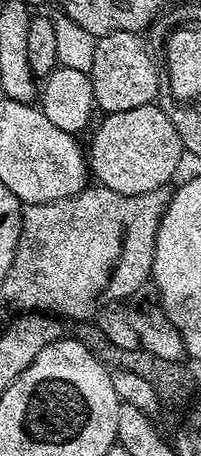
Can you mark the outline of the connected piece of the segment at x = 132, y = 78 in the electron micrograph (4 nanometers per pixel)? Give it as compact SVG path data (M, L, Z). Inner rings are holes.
M111 32L97 39L94 64L91 70L95 107L101 113L134 110L134 106L153 103L162 86L162 76L156 73L156 64L144 45L143 35L134 32Z

